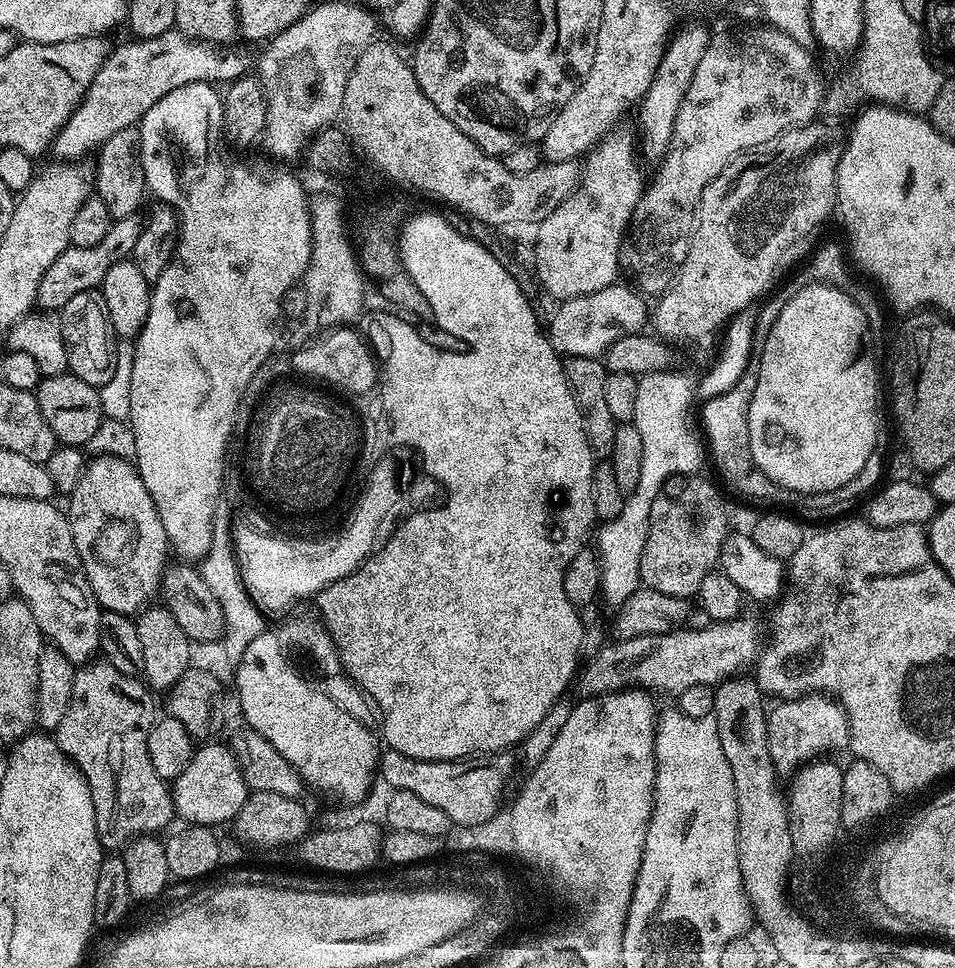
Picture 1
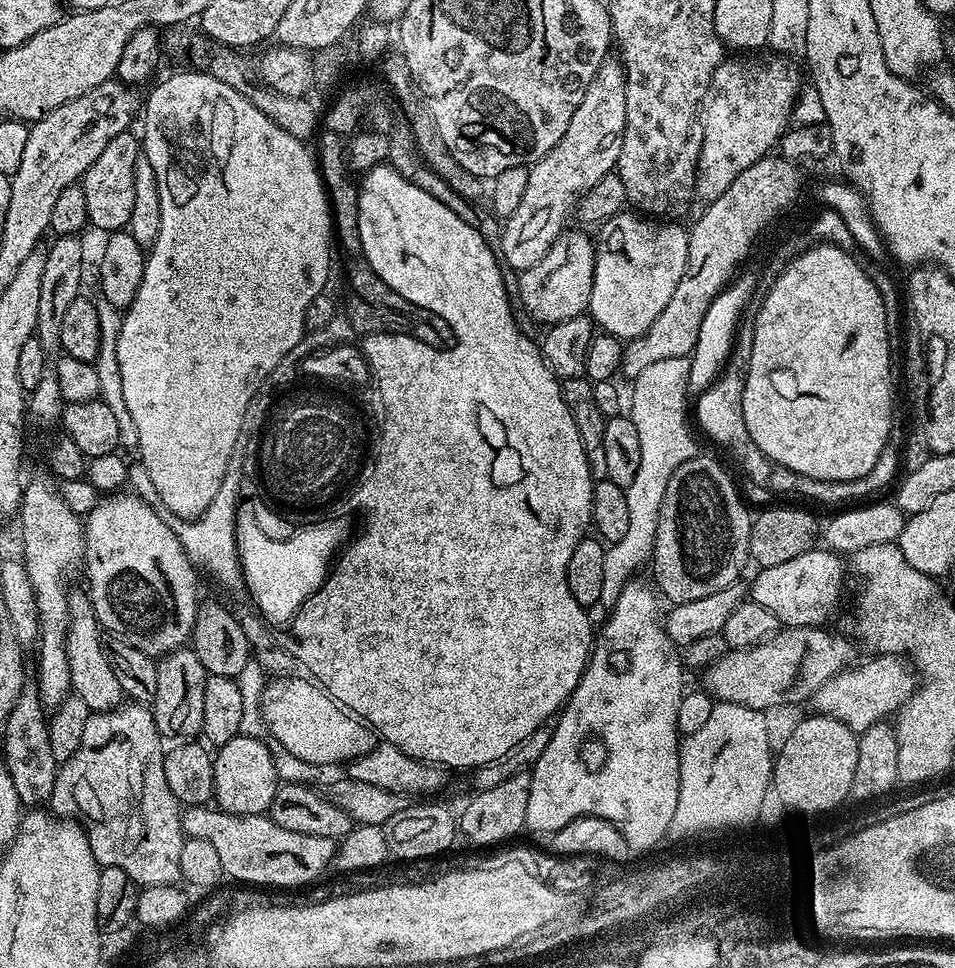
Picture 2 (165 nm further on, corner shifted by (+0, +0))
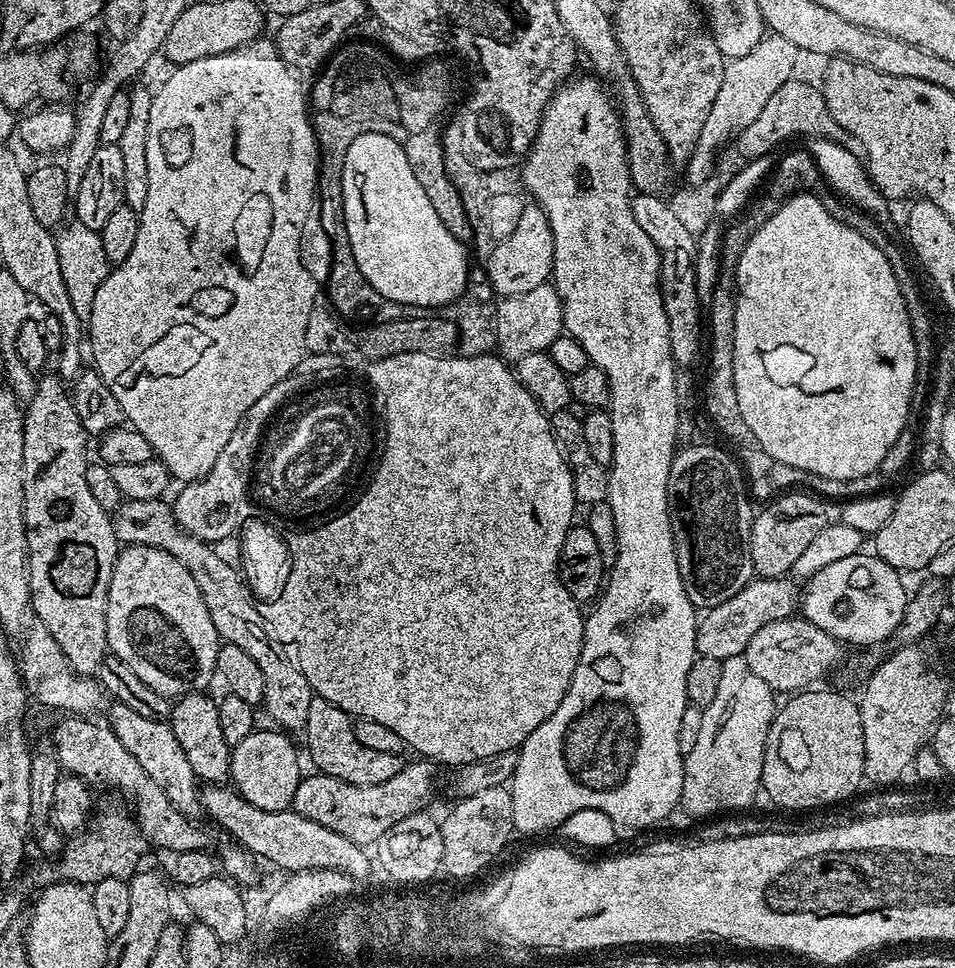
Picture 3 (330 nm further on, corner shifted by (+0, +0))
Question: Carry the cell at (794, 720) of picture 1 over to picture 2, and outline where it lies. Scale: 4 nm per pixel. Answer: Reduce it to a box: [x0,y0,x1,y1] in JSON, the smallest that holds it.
[811,654,917,734]

